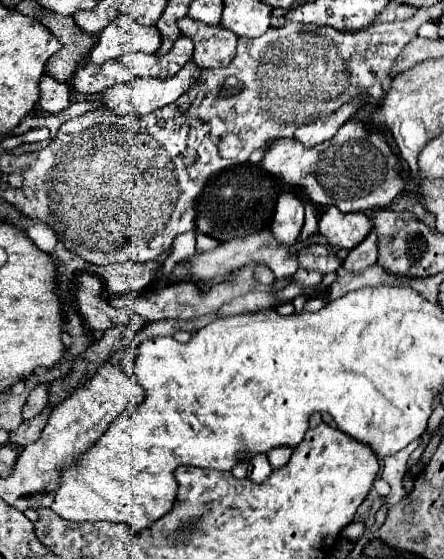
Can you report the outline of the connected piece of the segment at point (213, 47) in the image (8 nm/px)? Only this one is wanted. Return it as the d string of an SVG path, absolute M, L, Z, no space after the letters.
M183 17L177 21L181 33L189 37L195 45L193 63L203 69L227 67L235 57L237 35L219 25L205 25L191 17Z

